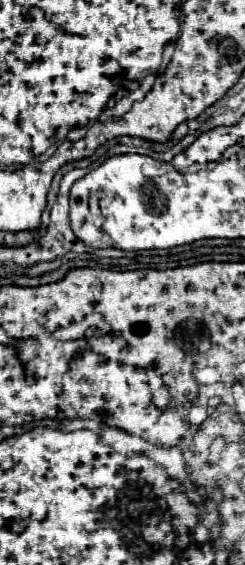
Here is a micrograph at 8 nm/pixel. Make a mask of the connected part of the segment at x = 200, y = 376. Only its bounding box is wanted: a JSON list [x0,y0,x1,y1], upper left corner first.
[194,367,220,386]

